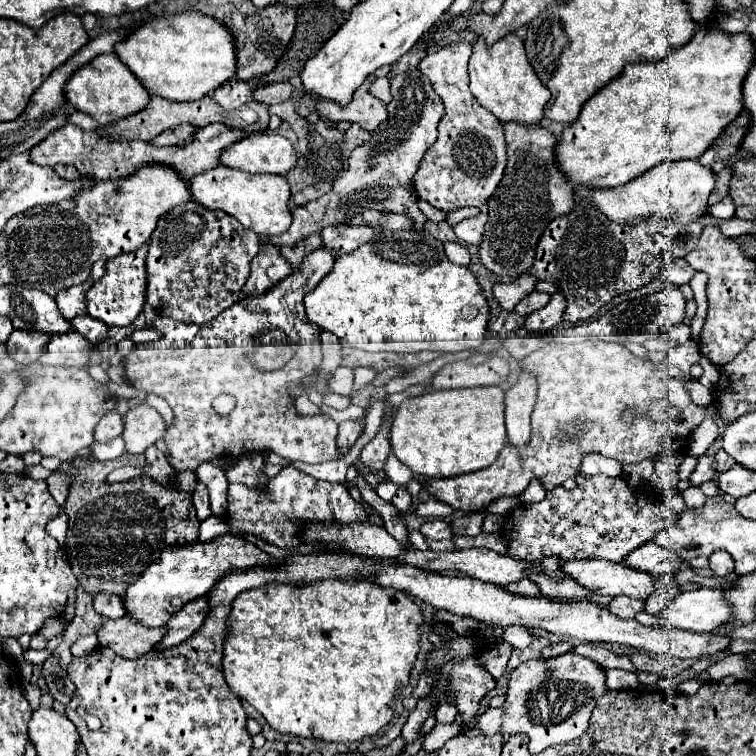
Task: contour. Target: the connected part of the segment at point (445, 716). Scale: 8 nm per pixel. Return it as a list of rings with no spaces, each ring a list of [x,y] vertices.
[[[440,703],[438,711],[436,711],[436,723],[438,723],[438,725],[454,723],[456,715],[458,715],[458,711],[456,711],[454,705],[450,705],[450,703]]]

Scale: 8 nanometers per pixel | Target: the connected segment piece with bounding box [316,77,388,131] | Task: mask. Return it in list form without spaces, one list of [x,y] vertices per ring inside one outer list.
[[[367,77],[356,89],[348,107],[336,107],[336,103],[328,103],[328,99],[320,99],[320,103],[316,103],[316,113],[330,121],[340,121],[340,119],[356,121],[364,129],[374,131],[386,119],[388,113],[386,113],[386,105],[368,92],[373,82],[374,79]]]

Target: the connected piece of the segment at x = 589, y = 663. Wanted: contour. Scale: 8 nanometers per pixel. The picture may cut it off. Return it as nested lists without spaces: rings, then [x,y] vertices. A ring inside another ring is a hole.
[[[572,651],[564,653],[560,657],[552,657],[552,659],[530,659],[530,661],[522,663],[520,667],[522,669],[516,669],[510,675],[504,705],[502,707],[488,707],[484,713],[480,713],[476,717],[476,729],[480,729],[480,733],[484,733],[484,735],[496,735],[496,733],[518,735],[518,733],[524,733],[530,737],[528,751],[532,755],[538,755],[546,747],[568,743],[568,741],[580,737],[588,729],[588,719],[590,719],[590,713],[592,713],[598,697],[606,691],[602,667],[596,661],[582,657],[582,655],[576,655]]]

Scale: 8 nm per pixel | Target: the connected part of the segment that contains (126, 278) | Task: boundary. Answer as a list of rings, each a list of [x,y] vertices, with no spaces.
[[[140,247],[132,253],[124,253],[120,257],[112,257],[106,263],[106,273],[102,279],[94,281],[94,285],[88,289],[88,315],[94,319],[100,319],[106,325],[116,325],[116,327],[124,327],[130,325],[138,313],[142,311],[142,305],[146,303],[144,299],[144,291],[148,287],[146,281],[146,253],[148,247]]]

